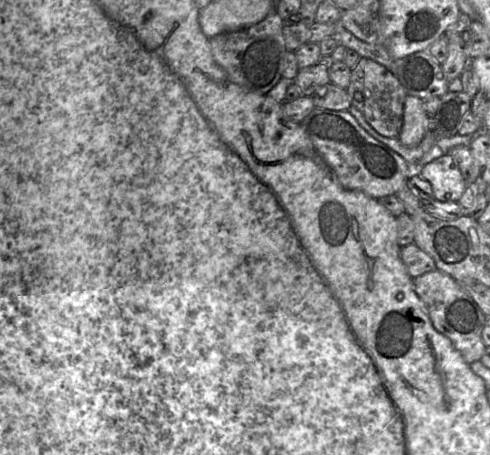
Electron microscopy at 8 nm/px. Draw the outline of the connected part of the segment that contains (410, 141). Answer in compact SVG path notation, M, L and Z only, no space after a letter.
M407 95L399 141L408 147L417 146L428 131L428 116L424 109L424 100Z

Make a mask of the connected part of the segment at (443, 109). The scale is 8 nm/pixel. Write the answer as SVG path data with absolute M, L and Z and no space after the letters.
M451 92L440 97L440 105L436 111L434 118L431 120L430 131L435 137L435 144L437 139L450 138L458 134L462 125L464 116L471 112L472 98L464 92Z

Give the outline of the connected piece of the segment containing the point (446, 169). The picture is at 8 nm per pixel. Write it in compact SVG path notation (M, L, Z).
M449 154L424 165L420 176L431 184L435 199L441 202L458 202L467 188L458 165Z

